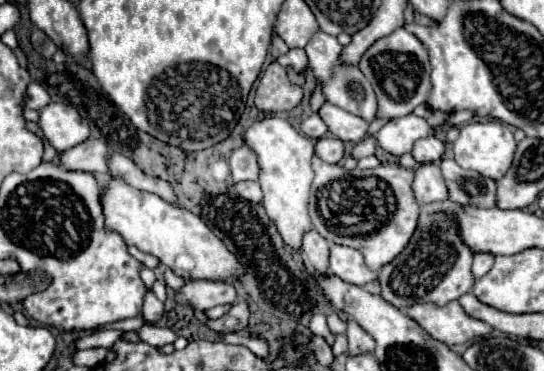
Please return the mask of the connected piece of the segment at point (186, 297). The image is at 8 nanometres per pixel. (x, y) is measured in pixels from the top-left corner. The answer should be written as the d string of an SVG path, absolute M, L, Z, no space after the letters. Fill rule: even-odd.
M194 280L176 292L178 304L192 306L196 310L214 308L218 304L236 304L236 288L230 282Z

